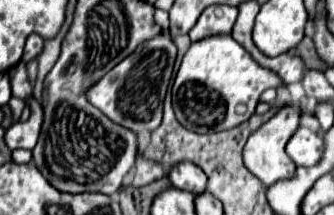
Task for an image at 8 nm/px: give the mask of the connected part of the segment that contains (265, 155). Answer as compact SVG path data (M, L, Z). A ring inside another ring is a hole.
M285 107L281 109L277 115L273 115L263 127L259 127L247 141L245 151L243 151L243 161L245 167L265 185L271 187L273 183L281 181L281 179L291 179L295 175L297 165L289 159L289 155L285 153L285 145L289 141L289 137L293 137L293 133L299 127L299 113L293 107Z

